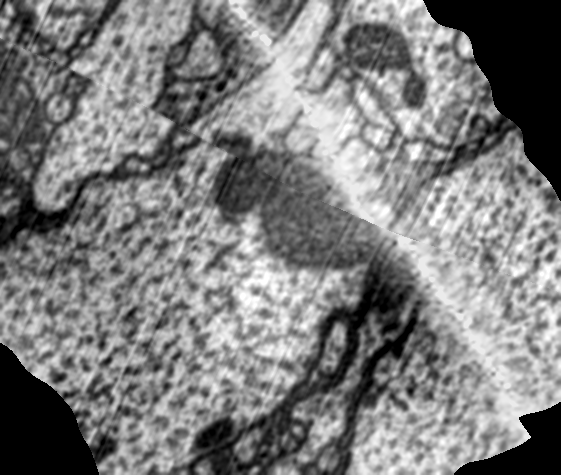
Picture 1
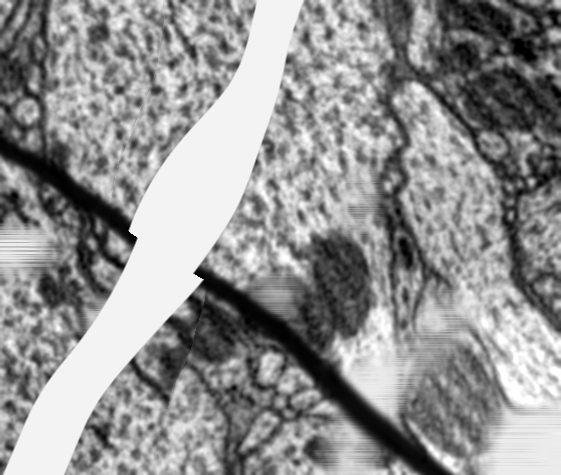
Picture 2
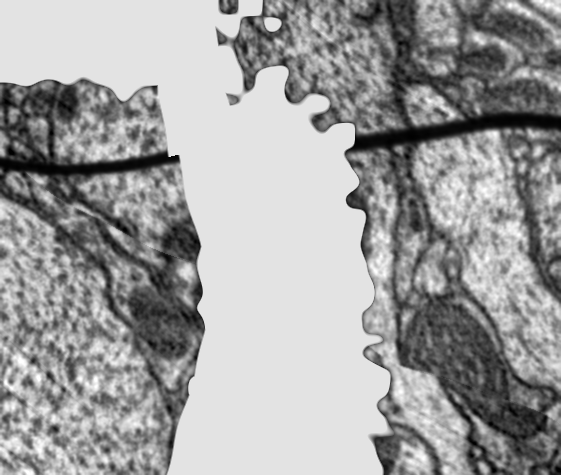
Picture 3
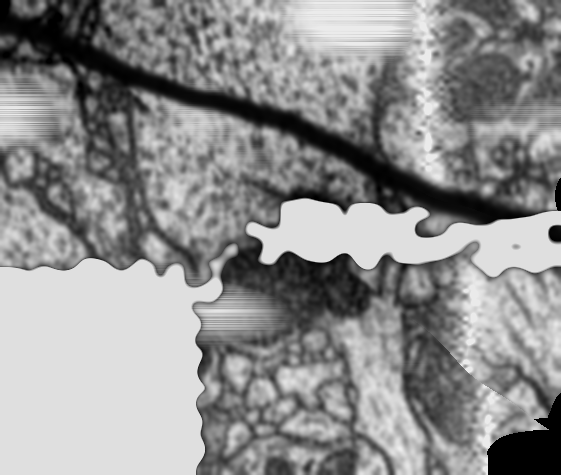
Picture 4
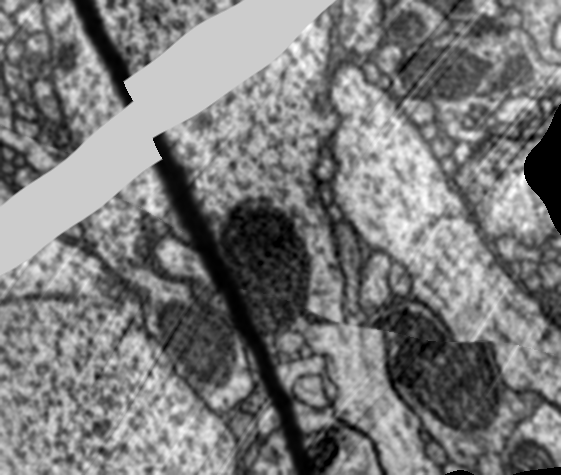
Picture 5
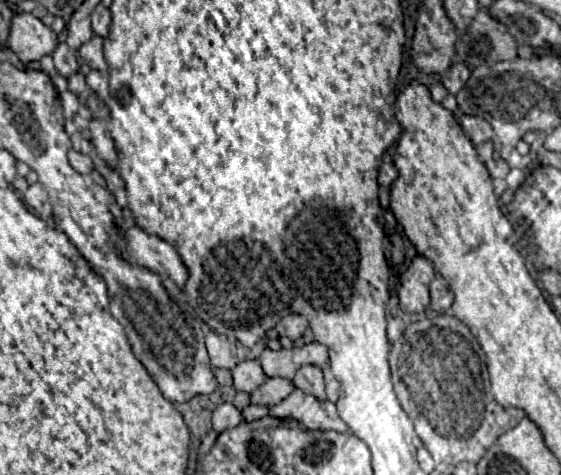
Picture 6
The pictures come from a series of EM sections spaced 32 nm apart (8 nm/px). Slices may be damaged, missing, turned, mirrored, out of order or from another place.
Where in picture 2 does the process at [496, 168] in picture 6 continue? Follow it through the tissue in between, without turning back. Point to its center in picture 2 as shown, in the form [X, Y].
[514, 184]

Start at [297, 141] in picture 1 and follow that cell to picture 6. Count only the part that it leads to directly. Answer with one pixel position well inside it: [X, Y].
[293, 326]

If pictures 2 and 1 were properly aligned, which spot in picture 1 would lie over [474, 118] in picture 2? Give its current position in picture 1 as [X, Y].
[42, 130]

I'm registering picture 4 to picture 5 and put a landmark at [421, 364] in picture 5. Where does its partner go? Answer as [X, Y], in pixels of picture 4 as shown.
[438, 375]

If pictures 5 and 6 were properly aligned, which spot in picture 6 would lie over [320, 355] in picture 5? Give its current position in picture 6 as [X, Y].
[324, 346]

